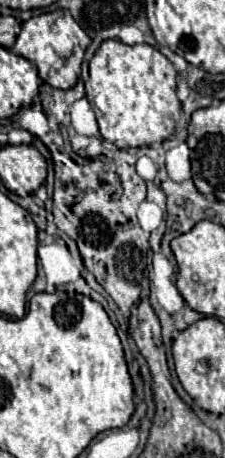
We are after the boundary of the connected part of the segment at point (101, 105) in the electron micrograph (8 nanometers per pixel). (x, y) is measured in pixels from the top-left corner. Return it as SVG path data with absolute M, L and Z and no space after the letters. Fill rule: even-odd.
M107 39L101 43L88 66L85 97L97 115L99 131L105 141L129 149L163 143L175 133L175 125L181 117L177 71L161 51L147 43L125 45L117 39Z

